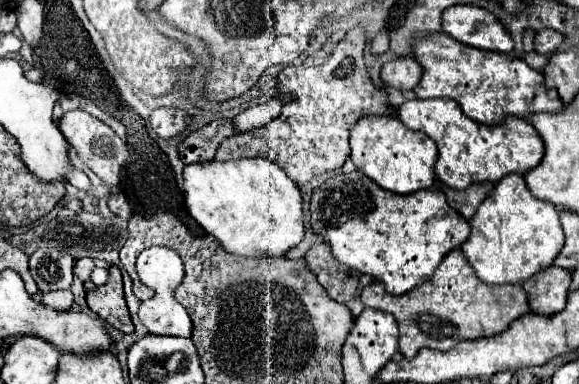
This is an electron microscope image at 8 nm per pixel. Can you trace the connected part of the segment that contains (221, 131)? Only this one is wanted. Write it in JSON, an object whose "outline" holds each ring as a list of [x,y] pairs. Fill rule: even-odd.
{"outline":[[[216,118],[210,124],[202,126],[200,130],[190,132],[186,140],[178,146],[182,162],[194,164],[194,162],[214,160],[214,152],[218,144],[236,132],[238,130],[230,118]]]}

